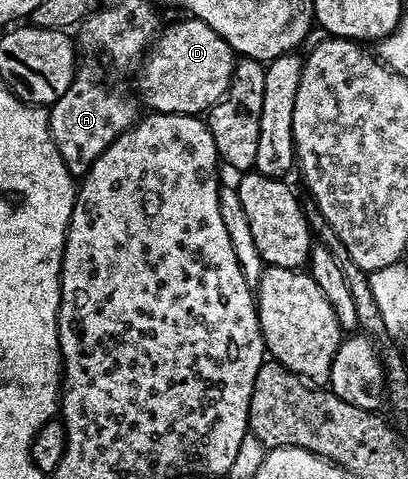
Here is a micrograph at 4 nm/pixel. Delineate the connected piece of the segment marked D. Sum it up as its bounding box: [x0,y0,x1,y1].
[137,18,236,116]

